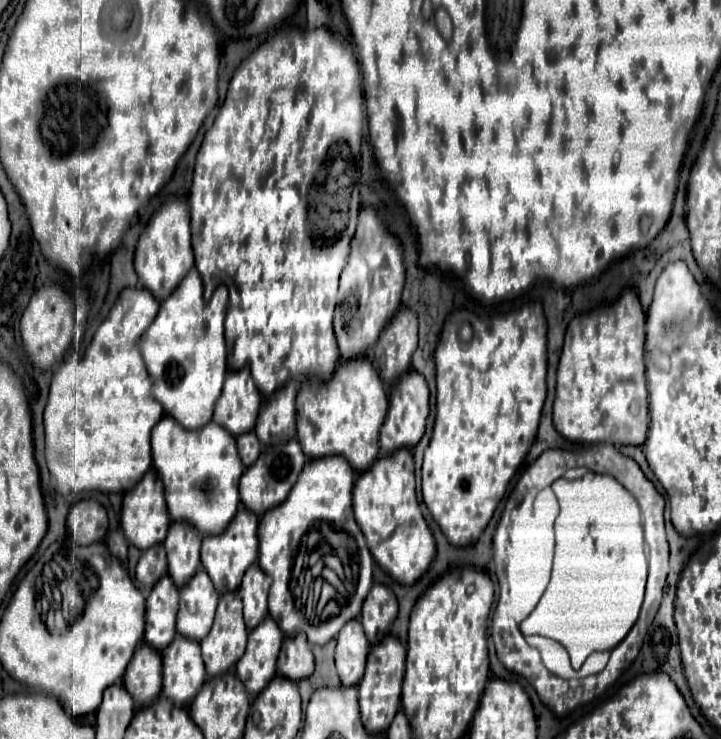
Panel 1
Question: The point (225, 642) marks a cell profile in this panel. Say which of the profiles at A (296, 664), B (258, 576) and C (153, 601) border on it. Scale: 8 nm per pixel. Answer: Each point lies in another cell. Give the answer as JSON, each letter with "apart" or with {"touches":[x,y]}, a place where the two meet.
{"A":"apart","B":{"touches":[241,611]},"C":"apart"}

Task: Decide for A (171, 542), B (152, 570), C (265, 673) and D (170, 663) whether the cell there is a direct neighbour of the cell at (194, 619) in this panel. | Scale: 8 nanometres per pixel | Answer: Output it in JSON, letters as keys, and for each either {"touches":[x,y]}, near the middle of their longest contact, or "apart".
{"A":{"touches":[189,579]},"B":"apart","C":"apart","D":{"touches":[188,638]}}

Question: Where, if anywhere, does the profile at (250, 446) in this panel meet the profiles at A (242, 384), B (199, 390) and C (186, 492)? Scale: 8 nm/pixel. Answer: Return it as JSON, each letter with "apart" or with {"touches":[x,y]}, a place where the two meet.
{"A":{"touches":[244,433]},"B":"apart","C":{"touches":[238,453]}}

